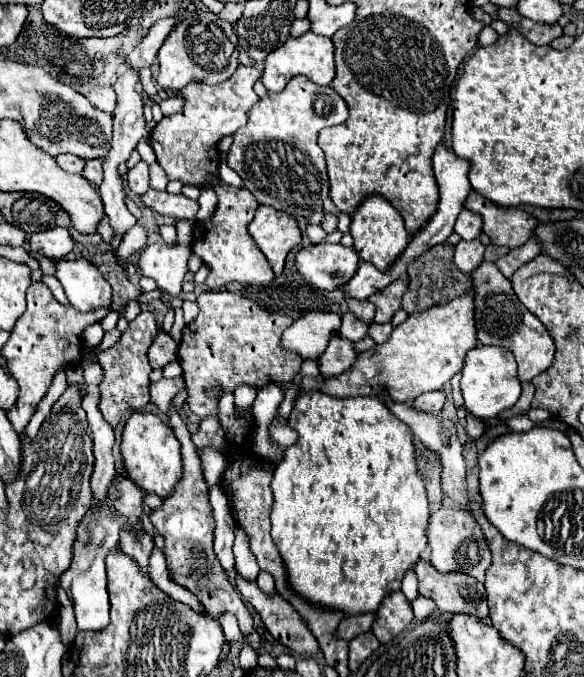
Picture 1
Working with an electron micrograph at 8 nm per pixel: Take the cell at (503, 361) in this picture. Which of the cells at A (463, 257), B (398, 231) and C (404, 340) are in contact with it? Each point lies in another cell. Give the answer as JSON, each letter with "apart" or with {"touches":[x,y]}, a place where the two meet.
{"A":"apart","B":"apart","C":{"touches":[465,355]}}

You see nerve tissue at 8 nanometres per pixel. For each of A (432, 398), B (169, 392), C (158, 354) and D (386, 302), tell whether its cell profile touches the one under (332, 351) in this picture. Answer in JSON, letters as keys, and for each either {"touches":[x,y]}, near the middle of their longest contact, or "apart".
{"A":"apart","B":"apart","C":"apart","D":"apart"}

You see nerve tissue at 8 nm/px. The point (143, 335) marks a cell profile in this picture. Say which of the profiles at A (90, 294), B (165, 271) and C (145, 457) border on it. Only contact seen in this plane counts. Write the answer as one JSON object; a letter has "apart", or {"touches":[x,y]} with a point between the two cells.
{"A":"apart","B":"apart","C":{"touches":[133,412]}}

